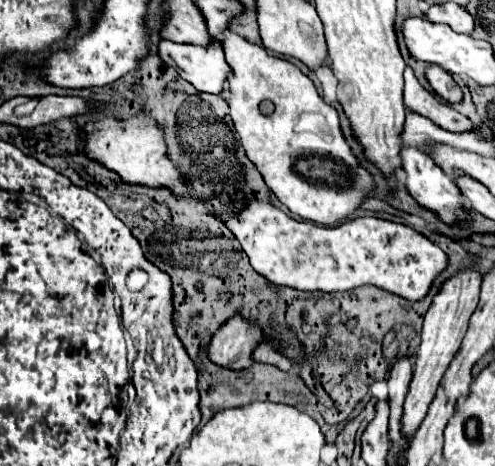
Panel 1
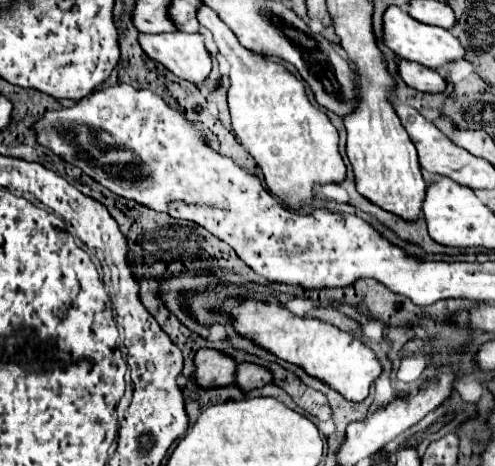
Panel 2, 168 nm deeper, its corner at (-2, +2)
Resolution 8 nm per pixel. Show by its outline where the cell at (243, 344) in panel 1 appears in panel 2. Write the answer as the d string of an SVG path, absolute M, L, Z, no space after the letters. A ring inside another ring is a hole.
M198 349L196 357L196 381L202 387L232 385L236 379L236 359L218 349Z

